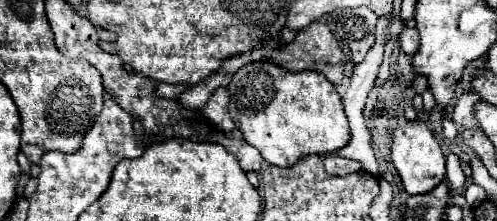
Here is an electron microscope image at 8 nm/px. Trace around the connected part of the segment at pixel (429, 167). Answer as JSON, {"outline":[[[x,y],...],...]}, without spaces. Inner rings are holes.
{"outline":[[[412,120],[412,122],[404,122],[392,136],[394,144],[392,144],[392,162],[402,178],[404,190],[408,194],[426,194],[430,192],[434,186],[438,186],[444,176],[446,176],[446,166],[444,166],[444,156],[442,150],[432,134],[432,130],[426,126],[426,122],[422,120]]]}

